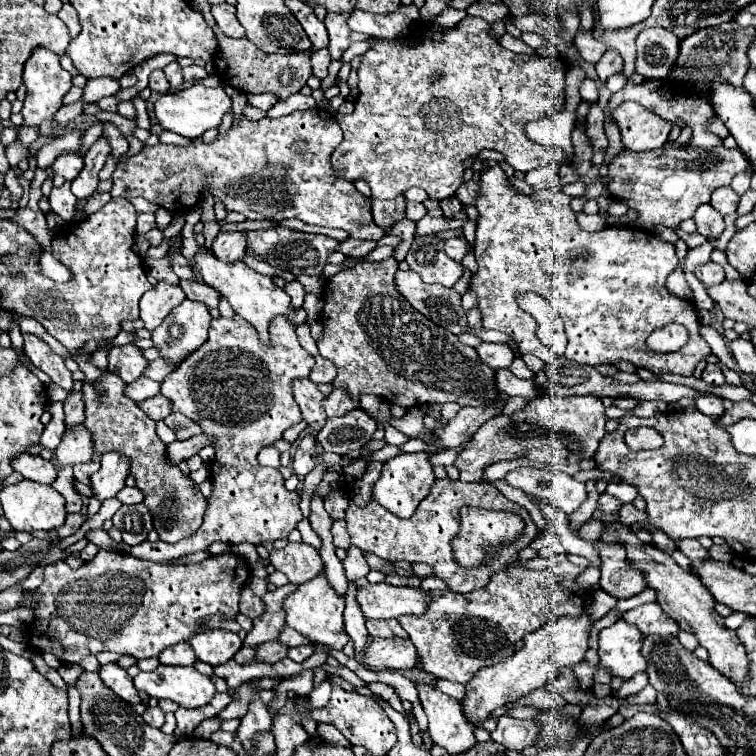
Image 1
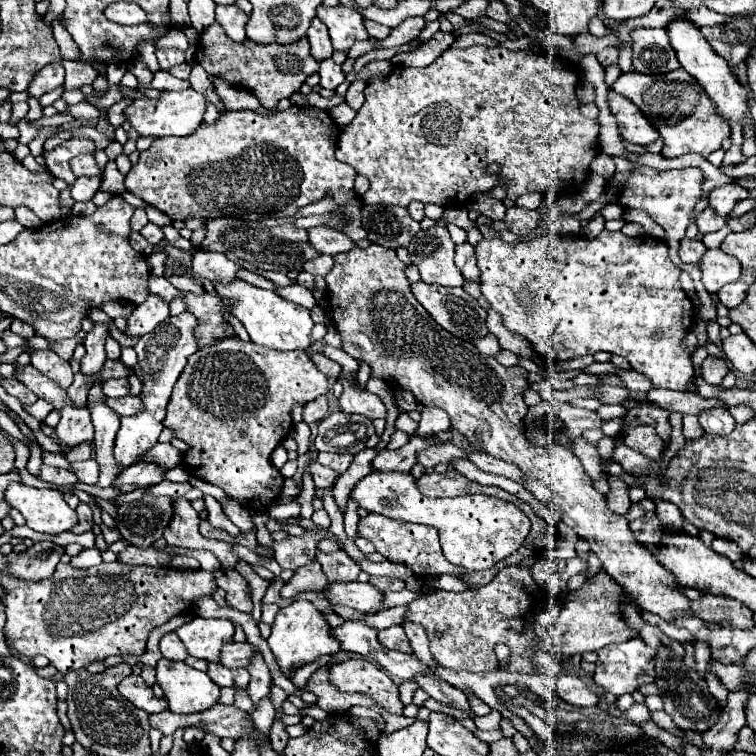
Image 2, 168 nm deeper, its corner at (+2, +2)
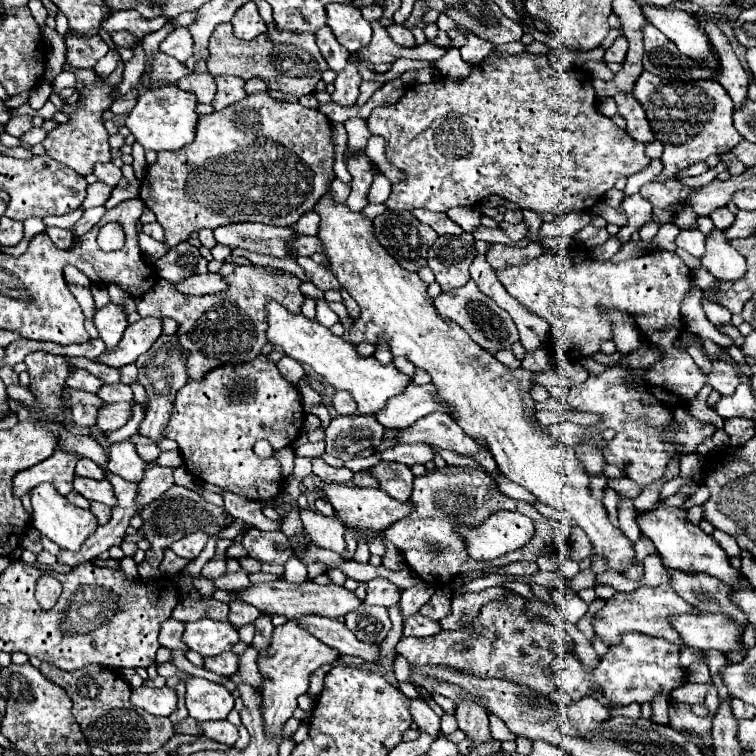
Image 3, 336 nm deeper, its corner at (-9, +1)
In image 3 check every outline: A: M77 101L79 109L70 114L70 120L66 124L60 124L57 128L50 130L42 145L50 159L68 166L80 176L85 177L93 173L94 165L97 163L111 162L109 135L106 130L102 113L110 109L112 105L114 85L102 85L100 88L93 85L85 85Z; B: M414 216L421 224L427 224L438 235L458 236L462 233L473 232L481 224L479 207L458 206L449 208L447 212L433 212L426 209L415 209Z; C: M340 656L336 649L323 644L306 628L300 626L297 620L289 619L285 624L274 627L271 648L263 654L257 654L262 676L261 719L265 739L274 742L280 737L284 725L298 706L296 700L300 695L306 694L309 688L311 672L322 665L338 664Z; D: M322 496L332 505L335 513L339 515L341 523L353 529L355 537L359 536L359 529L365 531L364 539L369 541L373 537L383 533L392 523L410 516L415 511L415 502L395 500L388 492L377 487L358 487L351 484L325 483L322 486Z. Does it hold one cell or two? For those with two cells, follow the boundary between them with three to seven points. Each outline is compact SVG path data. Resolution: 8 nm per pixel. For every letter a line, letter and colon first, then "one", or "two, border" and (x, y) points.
A: one
B: two, border (444, 213), (455, 221), (464, 231)
C: one
D: one

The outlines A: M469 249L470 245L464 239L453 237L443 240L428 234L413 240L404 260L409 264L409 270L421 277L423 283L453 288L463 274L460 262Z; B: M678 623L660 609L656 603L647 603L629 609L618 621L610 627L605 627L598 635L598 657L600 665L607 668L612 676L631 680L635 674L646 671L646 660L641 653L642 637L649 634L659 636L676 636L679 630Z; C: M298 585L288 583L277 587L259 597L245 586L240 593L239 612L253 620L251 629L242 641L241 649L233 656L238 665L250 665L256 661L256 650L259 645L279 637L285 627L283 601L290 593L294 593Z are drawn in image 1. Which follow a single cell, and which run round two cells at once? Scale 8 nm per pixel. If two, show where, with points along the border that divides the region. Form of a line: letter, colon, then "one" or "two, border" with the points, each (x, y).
A: two, border (444, 240), (444, 252), (459, 262)
B: two, border (622, 618), (633, 624), (644, 635)
C: two, border (261, 597), (260, 599), (265, 608), (264, 612), (260, 617), (253, 620)

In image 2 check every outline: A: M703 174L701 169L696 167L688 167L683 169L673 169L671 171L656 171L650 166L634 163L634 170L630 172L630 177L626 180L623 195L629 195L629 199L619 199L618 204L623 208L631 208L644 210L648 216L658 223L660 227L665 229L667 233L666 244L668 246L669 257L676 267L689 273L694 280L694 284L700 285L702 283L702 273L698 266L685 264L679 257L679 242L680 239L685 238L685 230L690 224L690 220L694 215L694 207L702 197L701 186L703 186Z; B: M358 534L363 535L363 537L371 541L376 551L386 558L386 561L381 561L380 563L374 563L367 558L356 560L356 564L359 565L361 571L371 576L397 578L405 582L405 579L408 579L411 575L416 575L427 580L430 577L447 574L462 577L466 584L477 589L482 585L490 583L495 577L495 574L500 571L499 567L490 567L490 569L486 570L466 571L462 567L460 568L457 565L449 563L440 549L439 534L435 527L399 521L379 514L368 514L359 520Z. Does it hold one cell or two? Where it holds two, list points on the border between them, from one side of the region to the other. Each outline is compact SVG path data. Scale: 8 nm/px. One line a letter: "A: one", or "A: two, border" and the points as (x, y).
A: one
B: two, border (386, 560), (402, 562), (414, 574)

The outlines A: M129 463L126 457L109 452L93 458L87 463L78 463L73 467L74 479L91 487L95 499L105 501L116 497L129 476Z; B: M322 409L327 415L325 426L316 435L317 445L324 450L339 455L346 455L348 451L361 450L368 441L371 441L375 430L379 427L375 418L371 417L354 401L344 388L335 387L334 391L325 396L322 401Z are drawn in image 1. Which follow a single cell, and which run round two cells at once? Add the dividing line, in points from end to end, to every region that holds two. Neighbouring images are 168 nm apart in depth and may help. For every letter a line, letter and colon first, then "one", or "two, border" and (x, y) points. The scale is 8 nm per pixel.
A: two, border (98, 458), (99, 467), (90, 476), (88, 485)
B: two, border (358, 407), (351, 409), (345, 414), (332, 416), (328, 419)

